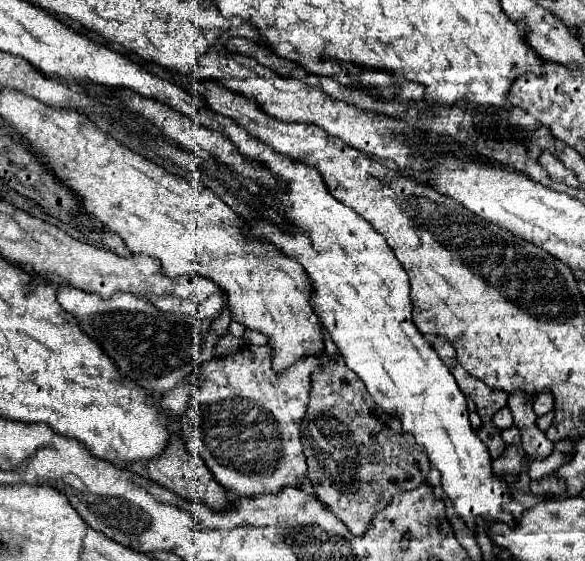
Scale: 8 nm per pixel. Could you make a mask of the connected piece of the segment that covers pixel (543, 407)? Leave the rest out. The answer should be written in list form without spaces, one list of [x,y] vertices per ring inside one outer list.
[[[539,392],[533,400],[533,410],[537,416],[543,416],[553,410],[553,396],[549,392]]]

